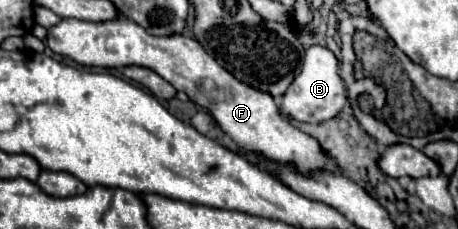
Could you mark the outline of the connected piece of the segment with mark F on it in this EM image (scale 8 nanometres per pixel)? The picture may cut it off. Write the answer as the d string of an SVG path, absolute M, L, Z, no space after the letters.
M120 17L104 23L88 23L80 19L62 19L60 25L54 25L48 33L48 47L58 53L74 59L80 65L90 67L126 67L140 65L156 71L162 79L174 85L176 91L184 91L196 105L208 109L220 129L234 139L234 143L244 153L258 153L268 163L276 163L280 167L292 167L304 175L312 175L314 171L330 171L340 173L338 163L320 147L318 139L296 129L286 117L282 117L274 99L266 91L258 91L234 75L230 75L224 67L220 67L202 45L180 33L156 37L146 33L144 27L134 23L132 19Z

